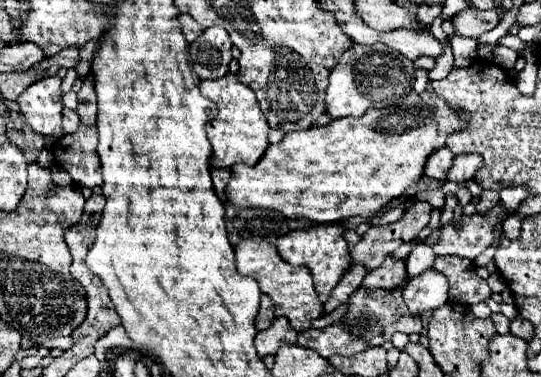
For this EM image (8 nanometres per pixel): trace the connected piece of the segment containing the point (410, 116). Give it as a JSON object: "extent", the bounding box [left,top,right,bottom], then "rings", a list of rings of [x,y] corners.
{"extent":[227,91,469,223],"rings":[[[411,91],[399,105],[389,109],[369,109],[361,119],[343,117],[319,129],[293,131],[285,135],[279,145],[269,145],[257,165],[237,165],[231,169],[227,199],[239,207],[275,209],[287,217],[307,217],[313,223],[337,223],[355,215],[373,217],[389,201],[403,197],[407,187],[423,177],[429,155],[445,147],[445,141],[453,131],[463,131],[467,125],[469,123],[455,113],[451,103],[445,103],[437,93]]]}

